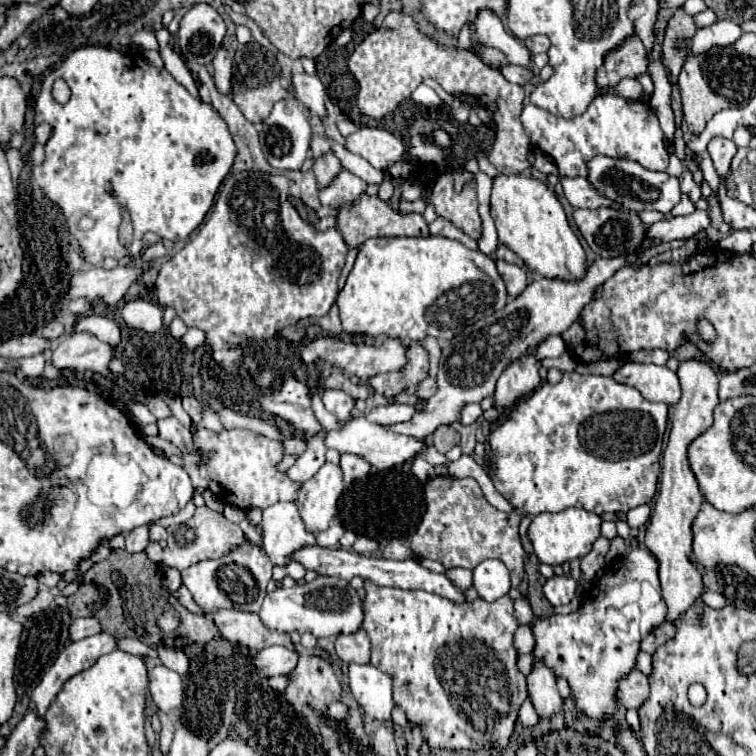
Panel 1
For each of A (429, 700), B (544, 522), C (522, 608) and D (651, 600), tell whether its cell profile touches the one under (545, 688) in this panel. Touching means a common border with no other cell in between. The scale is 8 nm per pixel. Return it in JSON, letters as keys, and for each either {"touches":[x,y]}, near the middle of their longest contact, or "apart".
{"A":{"touches":[526,685]},"B":"apart","C":"apart","D":{"touches":[546,664]}}

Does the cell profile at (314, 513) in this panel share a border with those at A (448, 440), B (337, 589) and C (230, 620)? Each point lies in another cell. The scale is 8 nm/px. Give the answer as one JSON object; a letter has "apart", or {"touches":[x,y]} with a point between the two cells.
{"A":"apart","B":"apart","C":"apart"}

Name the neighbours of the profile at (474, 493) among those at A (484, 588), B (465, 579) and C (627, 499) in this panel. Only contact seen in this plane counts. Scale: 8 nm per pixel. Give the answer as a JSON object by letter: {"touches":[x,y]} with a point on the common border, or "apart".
{"A":{"touches":[502,562]},"B":{"touches":[460,567]},"C":{"touches":[520,510]}}

